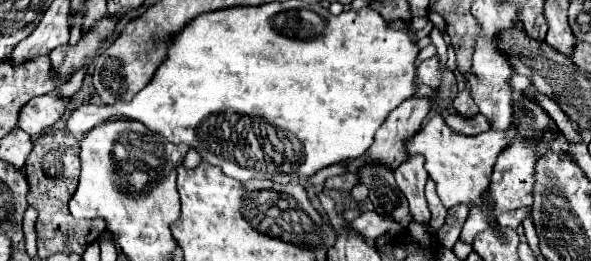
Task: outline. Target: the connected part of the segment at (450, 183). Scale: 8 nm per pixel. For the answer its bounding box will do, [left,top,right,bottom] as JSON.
[405,114,515,208]

